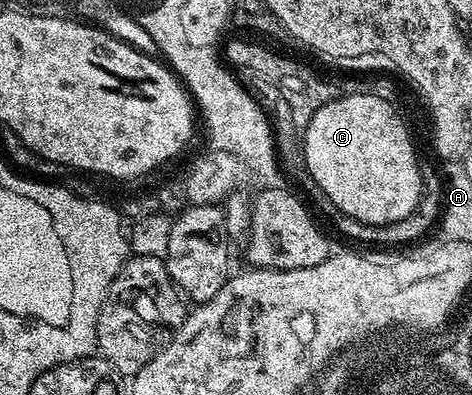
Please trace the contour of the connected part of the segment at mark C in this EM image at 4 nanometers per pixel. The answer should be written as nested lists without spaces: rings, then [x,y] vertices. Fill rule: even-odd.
[[[345,94],[314,113],[304,137],[303,157],[310,165],[312,183],[320,195],[351,219],[368,223],[372,227],[381,227],[402,221],[402,217],[410,217],[418,205],[422,190],[418,151],[412,148],[412,139],[407,129],[400,124],[391,105],[389,100],[380,96]]]

